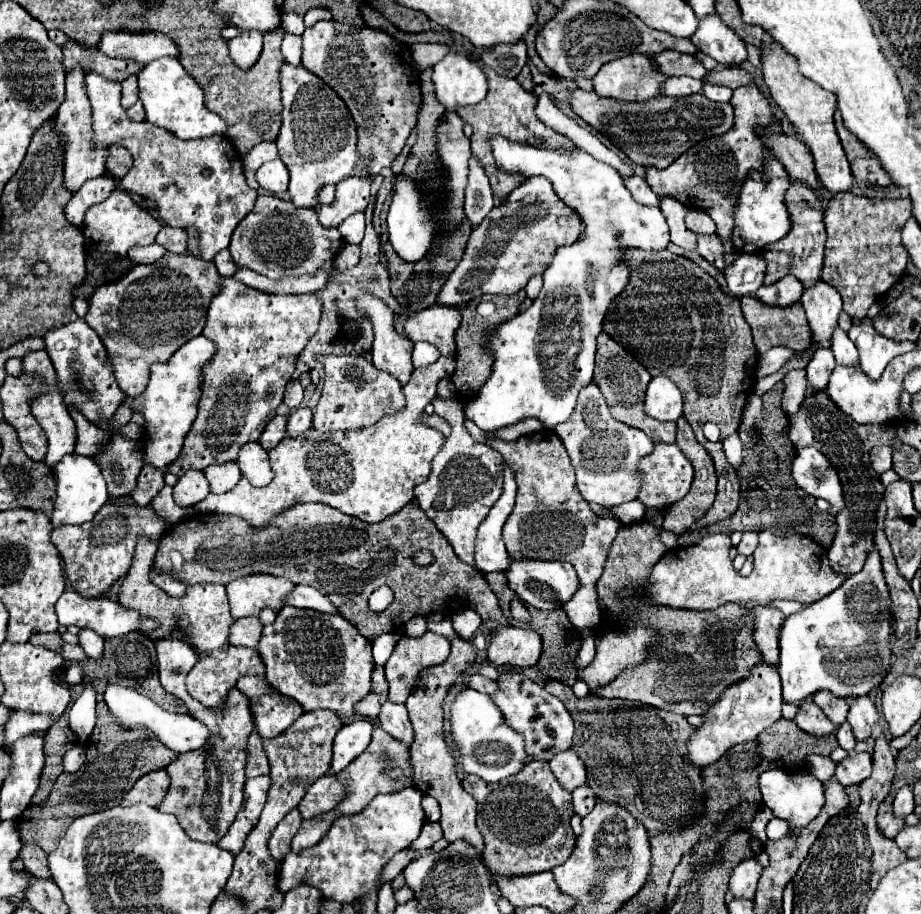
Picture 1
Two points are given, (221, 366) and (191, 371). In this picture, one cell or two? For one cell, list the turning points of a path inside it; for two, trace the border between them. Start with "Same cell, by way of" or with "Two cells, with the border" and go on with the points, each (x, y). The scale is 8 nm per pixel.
Two cells, with the border (198, 410), (202, 382), (204, 381), (203, 369), (205, 365), (211, 363), (213, 357), (217, 354), (217, 346), (213, 343), (213, 340), (202, 335)

